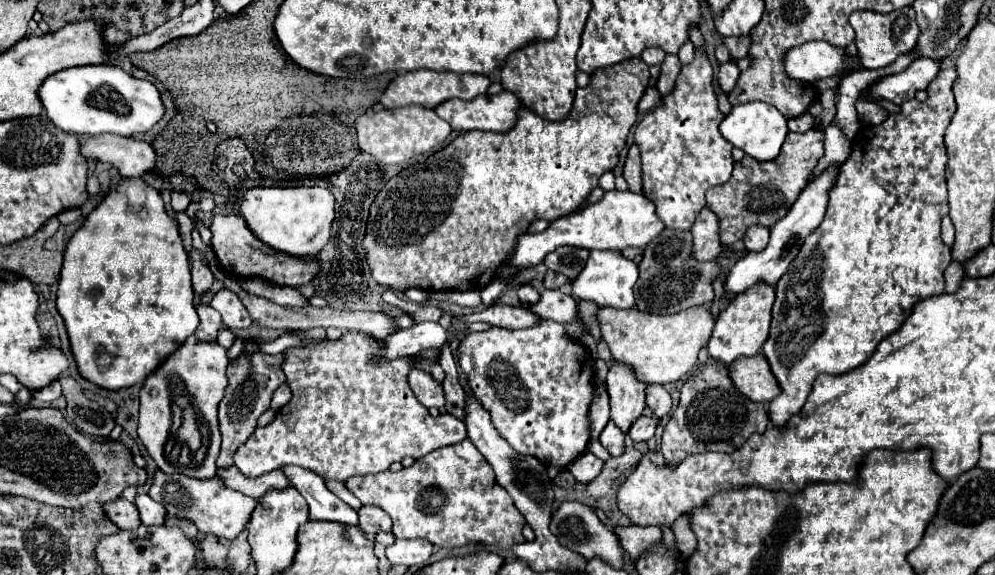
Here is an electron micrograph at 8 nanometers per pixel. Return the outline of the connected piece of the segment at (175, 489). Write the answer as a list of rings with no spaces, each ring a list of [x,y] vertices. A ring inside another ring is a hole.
[[[156,470],[148,496],[160,502],[166,508],[168,516],[190,520],[196,524],[198,532],[218,538],[236,538],[250,522],[252,510],[258,504],[258,500],[224,486],[224,482],[218,476],[210,480],[198,480],[180,474],[166,474],[162,470]]]

